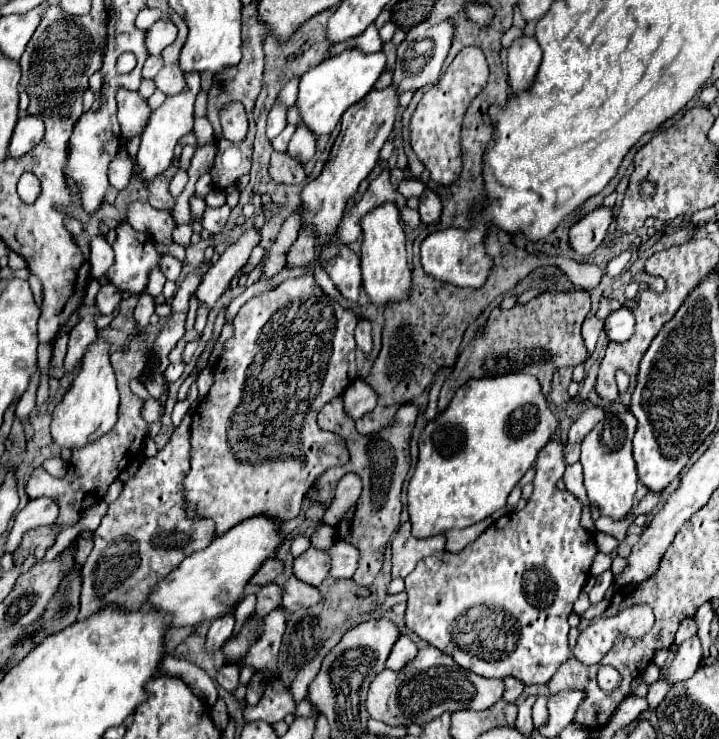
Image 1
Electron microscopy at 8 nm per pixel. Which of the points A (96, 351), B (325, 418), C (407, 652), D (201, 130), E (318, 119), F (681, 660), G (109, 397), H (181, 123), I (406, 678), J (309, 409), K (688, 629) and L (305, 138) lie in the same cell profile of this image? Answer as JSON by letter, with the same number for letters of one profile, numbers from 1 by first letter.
{"A":1,"B":2,"C":3,"D":4,"E":5,"F":6,"G":1,"H":7,"I":8,"J":9,"K":10,"L":11}

